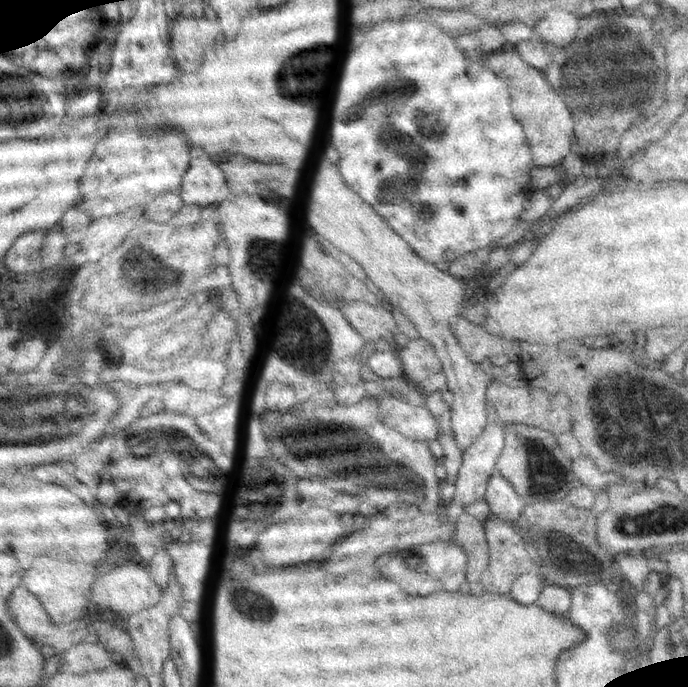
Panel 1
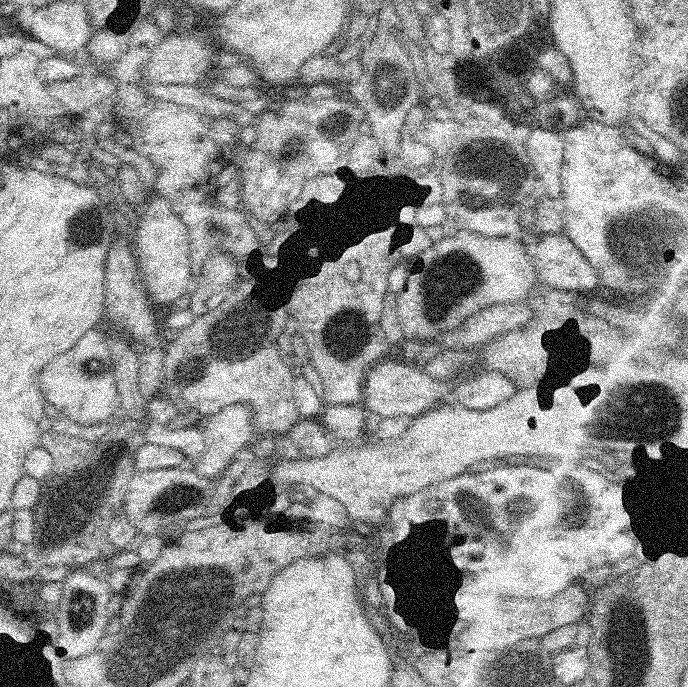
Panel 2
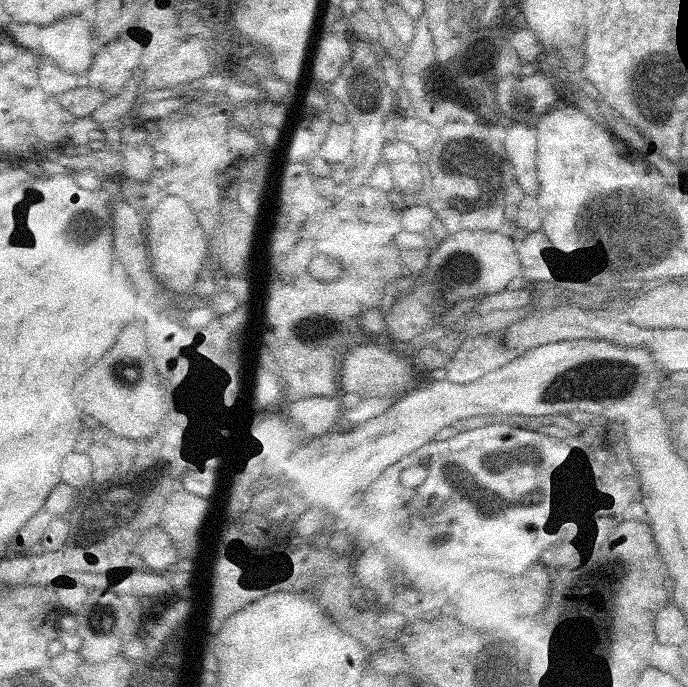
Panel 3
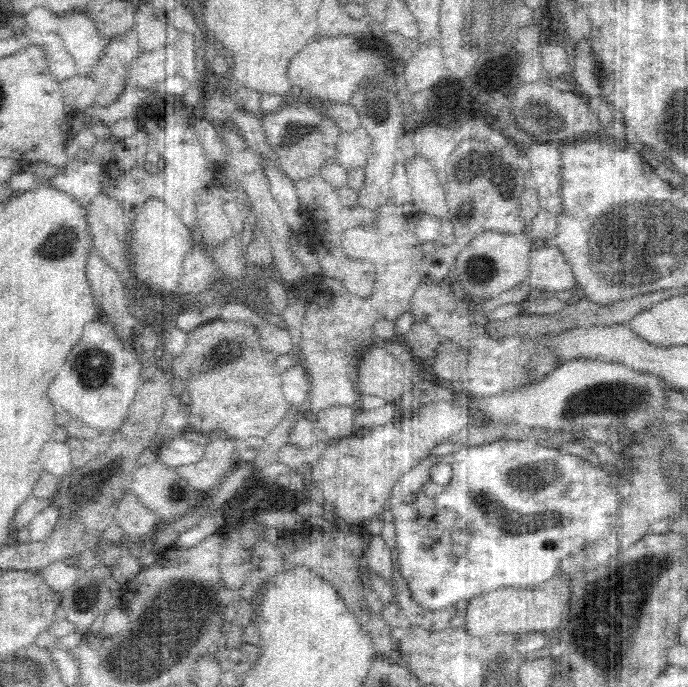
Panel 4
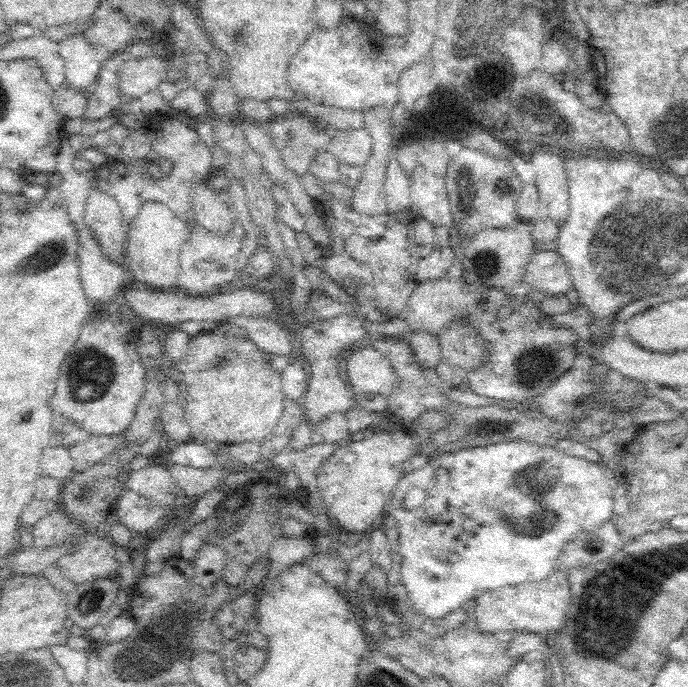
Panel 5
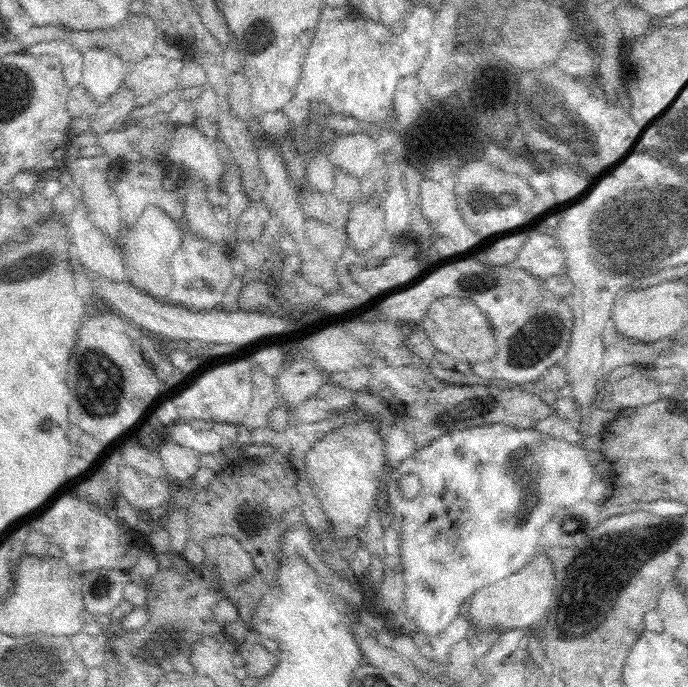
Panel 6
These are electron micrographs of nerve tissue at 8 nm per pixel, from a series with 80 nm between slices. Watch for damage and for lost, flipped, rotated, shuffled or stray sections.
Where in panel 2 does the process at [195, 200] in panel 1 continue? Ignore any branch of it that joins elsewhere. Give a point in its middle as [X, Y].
[559, 266]

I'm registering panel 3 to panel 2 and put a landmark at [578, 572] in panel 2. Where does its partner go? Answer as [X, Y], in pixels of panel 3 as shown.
[542, 553]

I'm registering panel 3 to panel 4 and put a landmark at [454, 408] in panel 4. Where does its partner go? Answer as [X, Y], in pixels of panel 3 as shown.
[439, 401]

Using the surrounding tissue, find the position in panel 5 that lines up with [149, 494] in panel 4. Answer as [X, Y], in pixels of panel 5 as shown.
[150, 495]

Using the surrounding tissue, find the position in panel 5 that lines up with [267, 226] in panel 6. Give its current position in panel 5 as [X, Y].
[272, 203]

